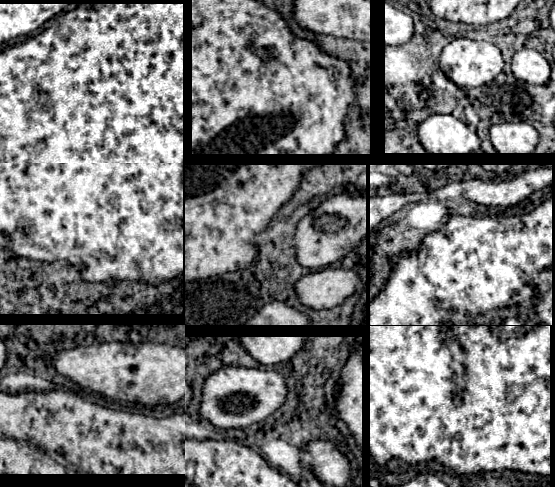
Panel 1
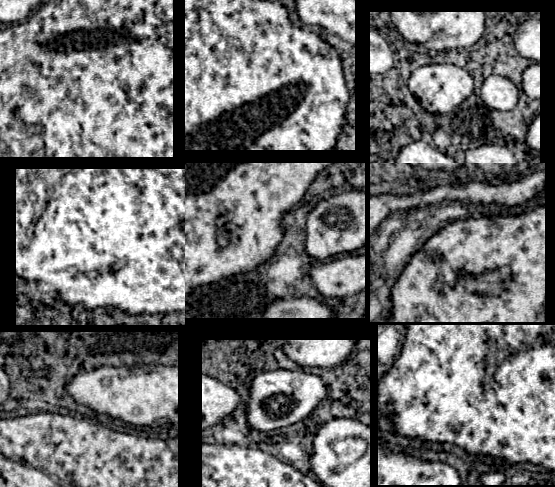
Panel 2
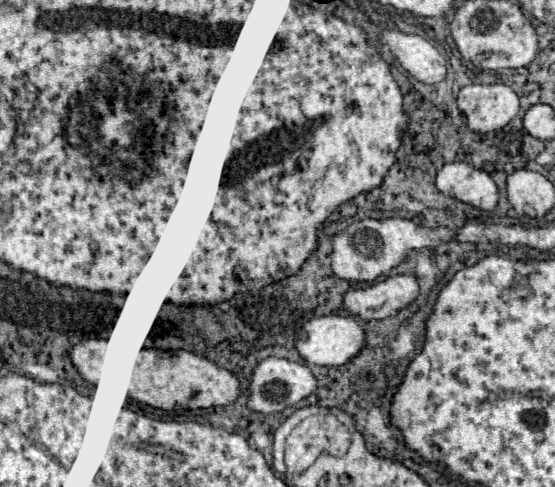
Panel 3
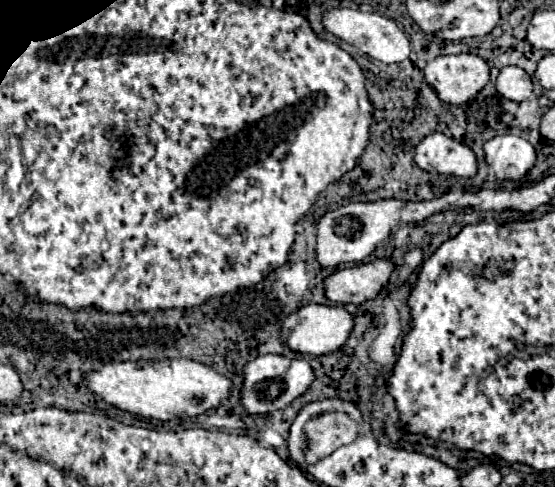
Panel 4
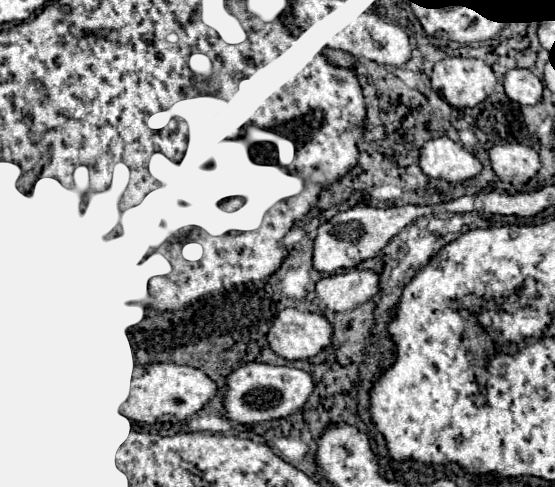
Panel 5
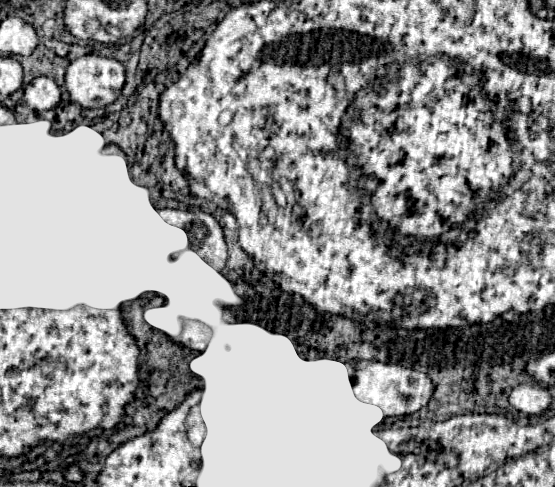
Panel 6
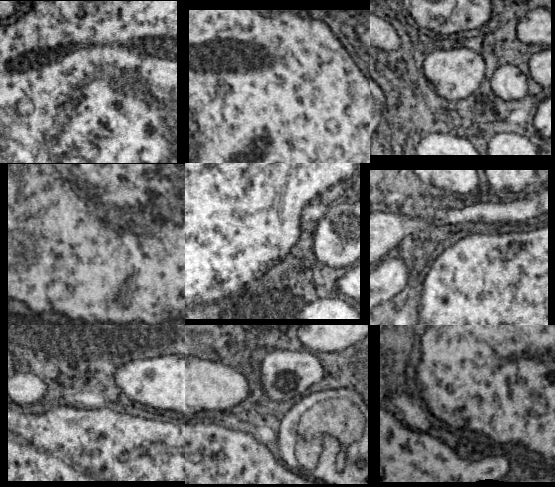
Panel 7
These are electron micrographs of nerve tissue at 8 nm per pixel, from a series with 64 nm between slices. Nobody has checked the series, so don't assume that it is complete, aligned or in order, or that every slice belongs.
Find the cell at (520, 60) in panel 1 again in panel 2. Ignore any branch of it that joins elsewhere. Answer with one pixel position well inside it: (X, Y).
(499, 92)

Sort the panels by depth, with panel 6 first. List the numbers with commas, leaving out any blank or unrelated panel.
6, 7, 3, 4, 2, 5, 1

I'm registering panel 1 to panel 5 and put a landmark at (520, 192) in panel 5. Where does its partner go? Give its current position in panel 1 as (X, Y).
(505, 183)

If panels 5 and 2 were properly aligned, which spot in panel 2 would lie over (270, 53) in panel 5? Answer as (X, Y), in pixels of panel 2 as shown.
(263, 48)

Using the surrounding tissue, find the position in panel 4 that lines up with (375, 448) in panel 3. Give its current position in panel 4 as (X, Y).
(389, 431)

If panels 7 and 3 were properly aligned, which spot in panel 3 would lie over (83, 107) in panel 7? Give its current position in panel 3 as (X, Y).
(93, 77)

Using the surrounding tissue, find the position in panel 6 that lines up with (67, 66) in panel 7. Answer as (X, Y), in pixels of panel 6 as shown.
(479, 65)

